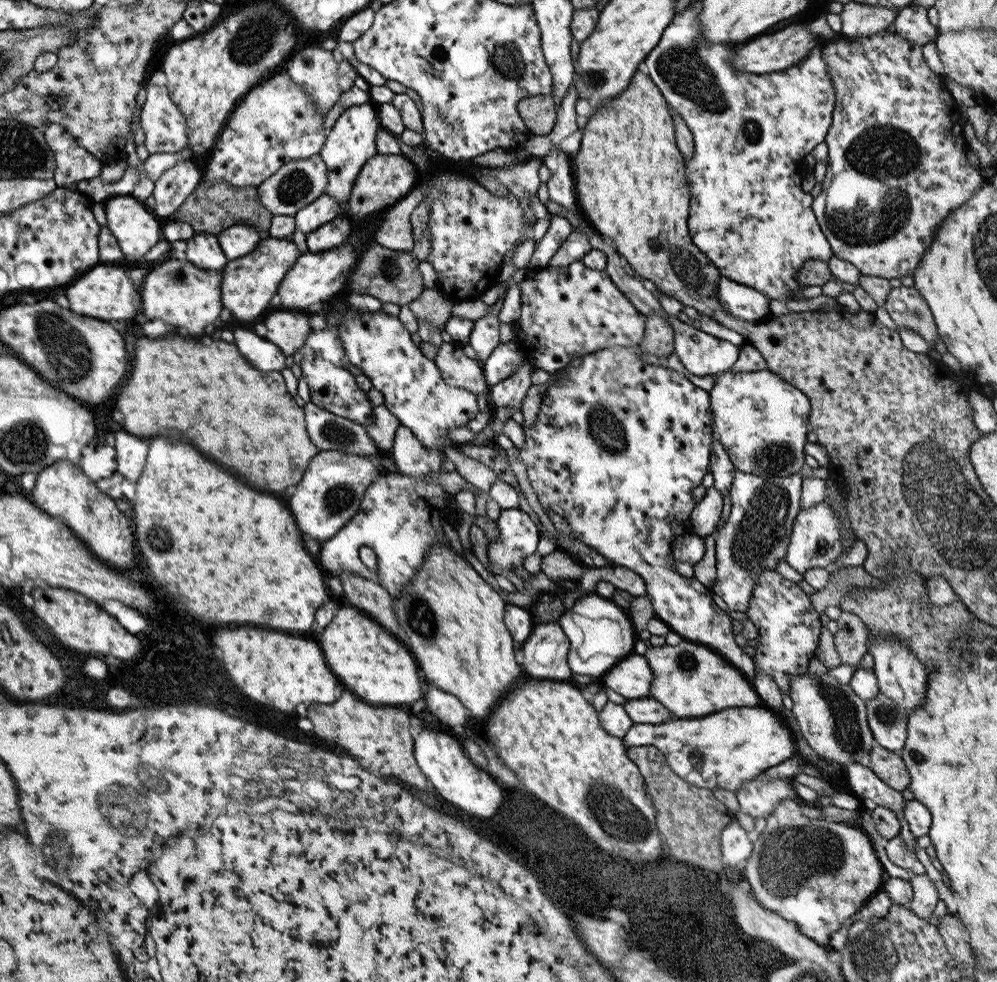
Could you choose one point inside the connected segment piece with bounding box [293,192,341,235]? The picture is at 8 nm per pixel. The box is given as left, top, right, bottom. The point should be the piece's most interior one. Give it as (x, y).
(325, 208)

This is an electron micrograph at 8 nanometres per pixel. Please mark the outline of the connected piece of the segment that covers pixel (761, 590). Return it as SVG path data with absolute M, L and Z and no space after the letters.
M763 570L754 585L746 614L759 631L758 647L753 660L756 668L771 676L779 689L789 695L790 679L807 671L811 659L816 658L819 634L824 627L810 596L797 583L786 580L776 570Z

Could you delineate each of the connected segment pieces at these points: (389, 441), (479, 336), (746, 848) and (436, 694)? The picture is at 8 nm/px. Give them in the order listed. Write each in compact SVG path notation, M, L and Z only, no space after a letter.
M383 404L372 408L372 422L370 425L363 425L366 433L380 454L387 455L388 450L393 448L394 434L401 425L400 420Z
M498 299L494 304L489 305L488 311L481 319L473 321L474 326L469 336L469 345L474 348L477 360L486 360L499 343L498 326L500 319L498 313L502 308L502 299Z
M733 817L731 823L721 832L722 860L727 866L742 869L752 849L753 842L748 839L746 831L737 823L736 817Z
M432 688L426 694L428 708L444 722L450 726L460 726L466 720L466 707L460 702L460 699L450 694L445 689Z

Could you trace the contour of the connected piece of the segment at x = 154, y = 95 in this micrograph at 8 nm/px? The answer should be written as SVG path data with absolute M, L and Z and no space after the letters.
M147 83L145 87L146 100L139 111L142 130L144 130L144 137L146 137L144 146L148 149L150 155L184 151L187 148L186 145L188 145L188 126L182 111L178 110L176 104L170 98L168 87L166 85L155 86L151 83Z

